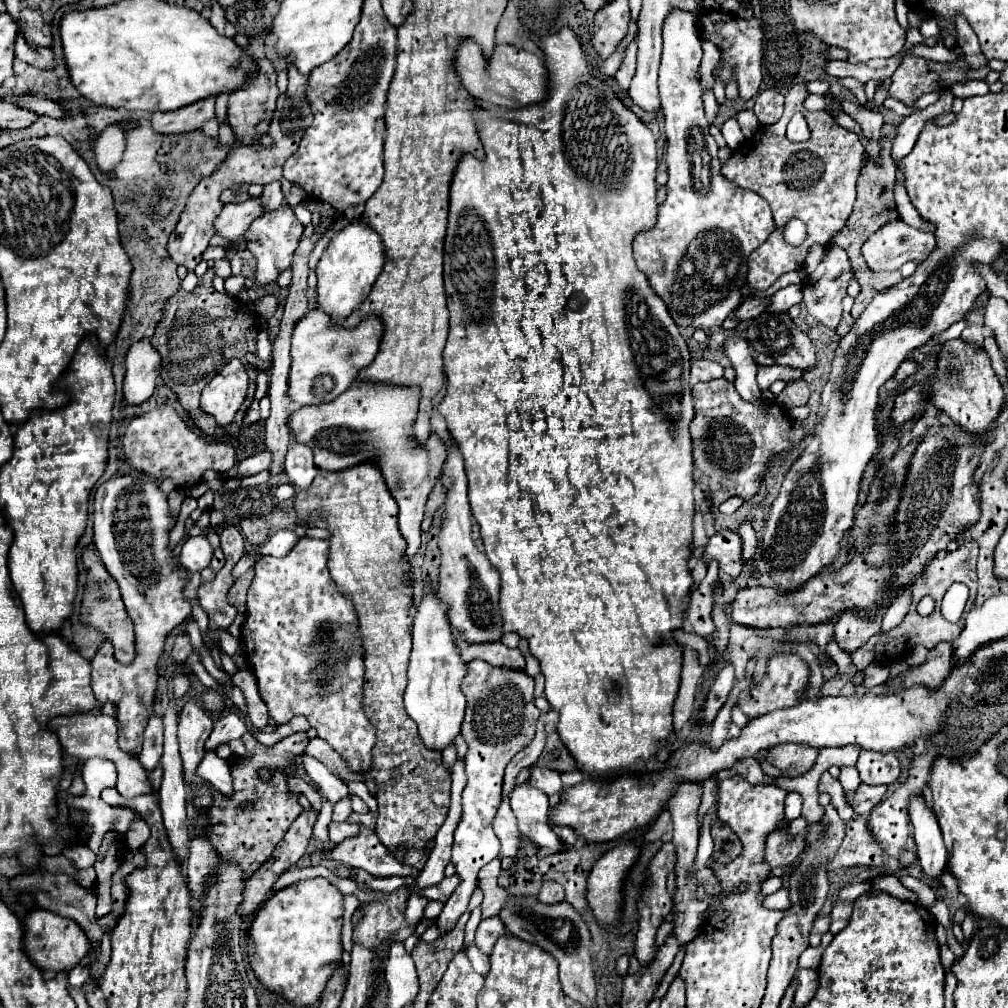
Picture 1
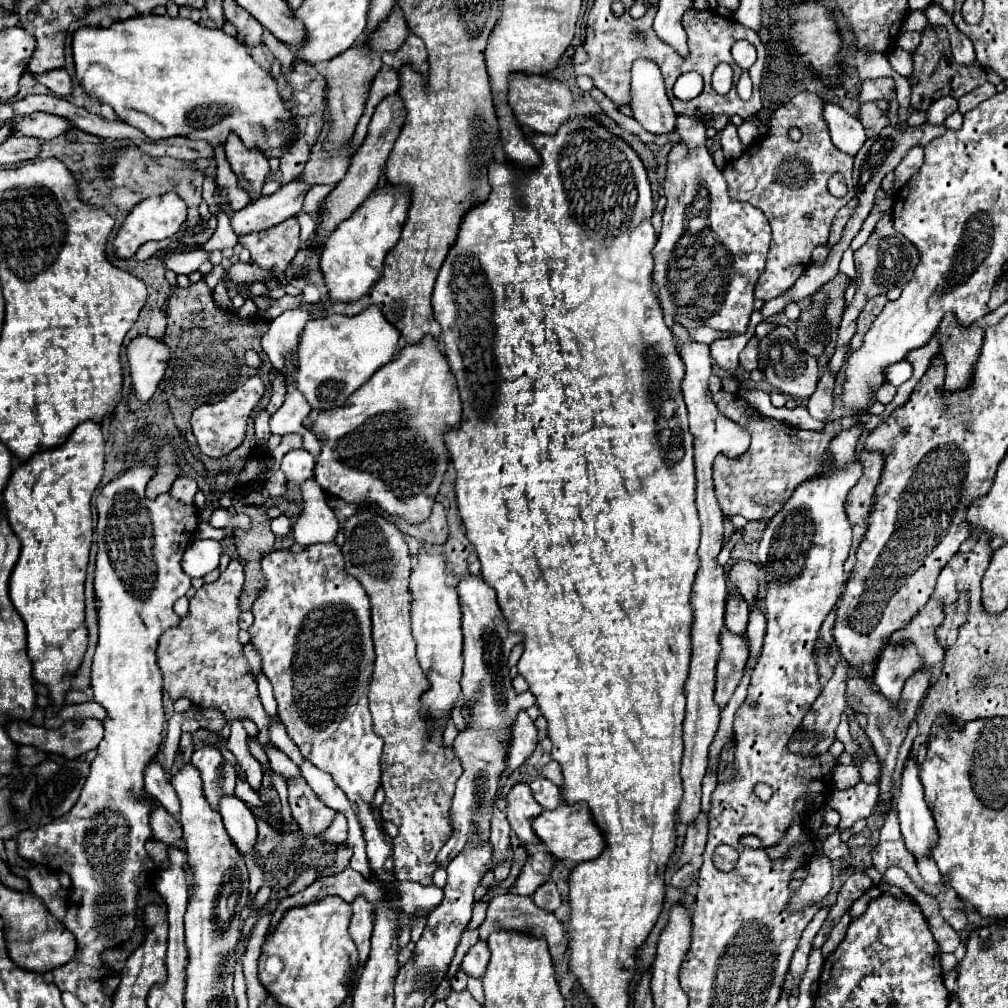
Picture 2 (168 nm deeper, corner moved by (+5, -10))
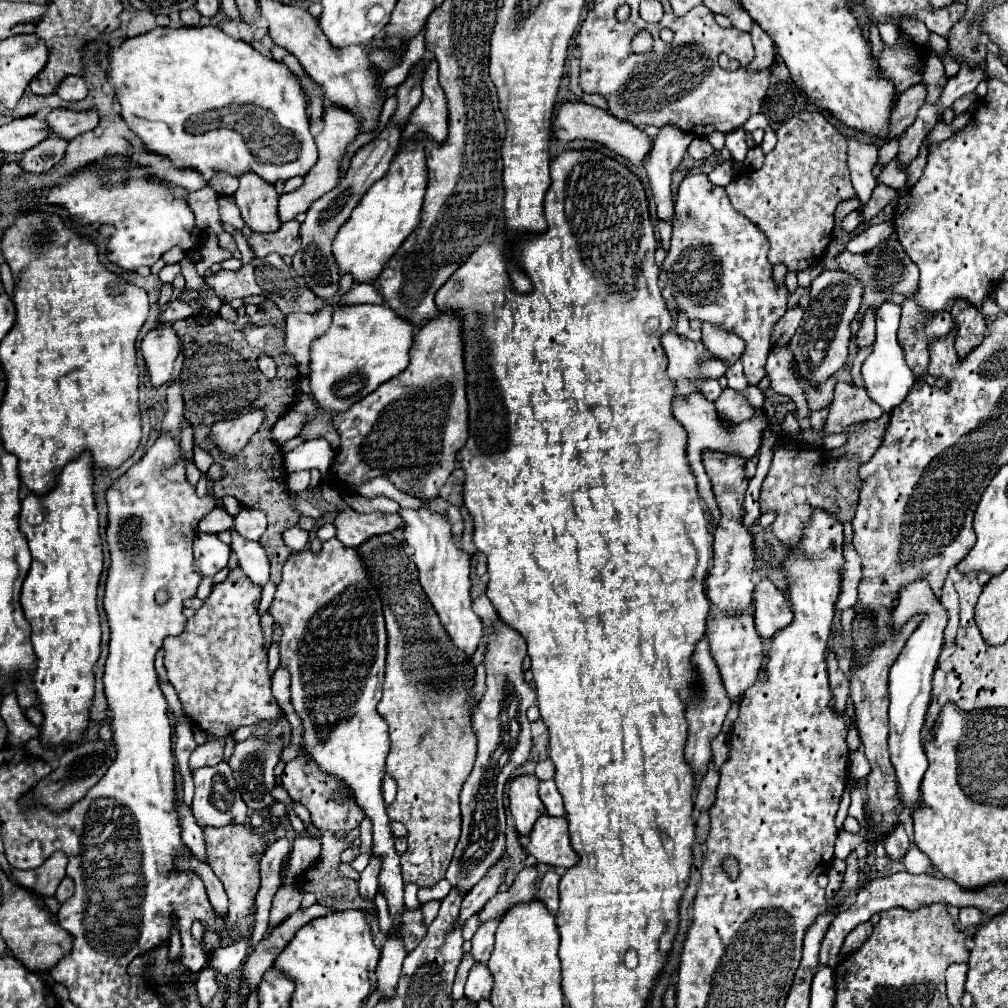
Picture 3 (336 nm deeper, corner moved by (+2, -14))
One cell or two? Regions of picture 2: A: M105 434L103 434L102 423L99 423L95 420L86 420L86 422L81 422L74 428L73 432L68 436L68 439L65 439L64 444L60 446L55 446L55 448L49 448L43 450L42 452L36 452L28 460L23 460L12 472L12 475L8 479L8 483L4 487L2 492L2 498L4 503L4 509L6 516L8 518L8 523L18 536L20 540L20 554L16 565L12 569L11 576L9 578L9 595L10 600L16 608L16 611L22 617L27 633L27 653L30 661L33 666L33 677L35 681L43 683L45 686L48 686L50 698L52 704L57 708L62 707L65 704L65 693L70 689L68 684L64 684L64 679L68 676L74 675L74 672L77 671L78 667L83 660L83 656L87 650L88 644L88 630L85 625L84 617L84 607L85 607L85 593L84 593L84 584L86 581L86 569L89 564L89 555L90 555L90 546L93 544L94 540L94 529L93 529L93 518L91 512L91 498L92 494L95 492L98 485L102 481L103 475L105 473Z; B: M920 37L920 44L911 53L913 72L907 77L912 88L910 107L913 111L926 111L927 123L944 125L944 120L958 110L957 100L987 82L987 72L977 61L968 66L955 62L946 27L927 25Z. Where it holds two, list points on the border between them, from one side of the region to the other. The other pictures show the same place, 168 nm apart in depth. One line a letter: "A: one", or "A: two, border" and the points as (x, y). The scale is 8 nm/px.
A: one
B: two, border (956, 100), (952, 96), (941, 96), (924, 110)

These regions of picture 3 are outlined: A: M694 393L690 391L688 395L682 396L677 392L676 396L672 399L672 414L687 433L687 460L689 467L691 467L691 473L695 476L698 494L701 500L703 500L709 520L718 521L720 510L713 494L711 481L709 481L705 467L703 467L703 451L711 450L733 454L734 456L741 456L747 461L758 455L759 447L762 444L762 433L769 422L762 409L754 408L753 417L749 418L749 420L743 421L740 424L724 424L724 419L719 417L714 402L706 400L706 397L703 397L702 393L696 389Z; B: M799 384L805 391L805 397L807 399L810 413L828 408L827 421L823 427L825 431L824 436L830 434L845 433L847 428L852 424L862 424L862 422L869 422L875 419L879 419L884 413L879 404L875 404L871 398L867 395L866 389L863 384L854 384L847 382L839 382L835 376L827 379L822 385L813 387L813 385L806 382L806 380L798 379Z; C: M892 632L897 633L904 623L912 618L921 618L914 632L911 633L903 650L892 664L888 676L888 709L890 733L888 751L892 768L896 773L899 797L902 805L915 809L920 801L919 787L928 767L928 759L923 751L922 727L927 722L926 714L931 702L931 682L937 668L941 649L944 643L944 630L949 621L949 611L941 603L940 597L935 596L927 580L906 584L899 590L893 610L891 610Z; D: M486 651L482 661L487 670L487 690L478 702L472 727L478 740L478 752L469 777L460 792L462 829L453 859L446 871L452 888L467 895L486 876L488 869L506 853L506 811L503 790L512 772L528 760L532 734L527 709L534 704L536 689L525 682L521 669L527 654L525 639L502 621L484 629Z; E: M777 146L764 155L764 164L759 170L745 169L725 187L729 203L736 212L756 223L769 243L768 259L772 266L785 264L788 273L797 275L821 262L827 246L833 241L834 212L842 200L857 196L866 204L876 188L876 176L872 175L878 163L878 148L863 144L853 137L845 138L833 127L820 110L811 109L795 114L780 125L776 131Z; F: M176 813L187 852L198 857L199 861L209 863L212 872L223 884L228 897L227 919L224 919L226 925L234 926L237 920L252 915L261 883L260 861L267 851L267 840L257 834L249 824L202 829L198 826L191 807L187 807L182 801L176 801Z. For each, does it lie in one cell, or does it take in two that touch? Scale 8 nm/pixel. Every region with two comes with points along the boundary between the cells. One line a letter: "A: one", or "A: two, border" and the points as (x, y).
A: one
B: two, border (838, 381), (833, 390), (832, 402), (827, 407)
C: one
D: one
E: two, border (847, 138), (847, 170), (856, 195)
F: two, border (203, 829), (203, 843), (208, 862)

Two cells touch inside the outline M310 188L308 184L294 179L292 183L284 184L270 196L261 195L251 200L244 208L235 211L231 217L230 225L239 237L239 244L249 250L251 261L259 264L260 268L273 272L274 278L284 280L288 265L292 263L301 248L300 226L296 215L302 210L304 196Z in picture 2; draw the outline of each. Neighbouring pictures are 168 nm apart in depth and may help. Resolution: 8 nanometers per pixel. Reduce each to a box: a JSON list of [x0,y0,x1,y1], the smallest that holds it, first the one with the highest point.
[[230,181,311,237],[239,217,301,280]]

